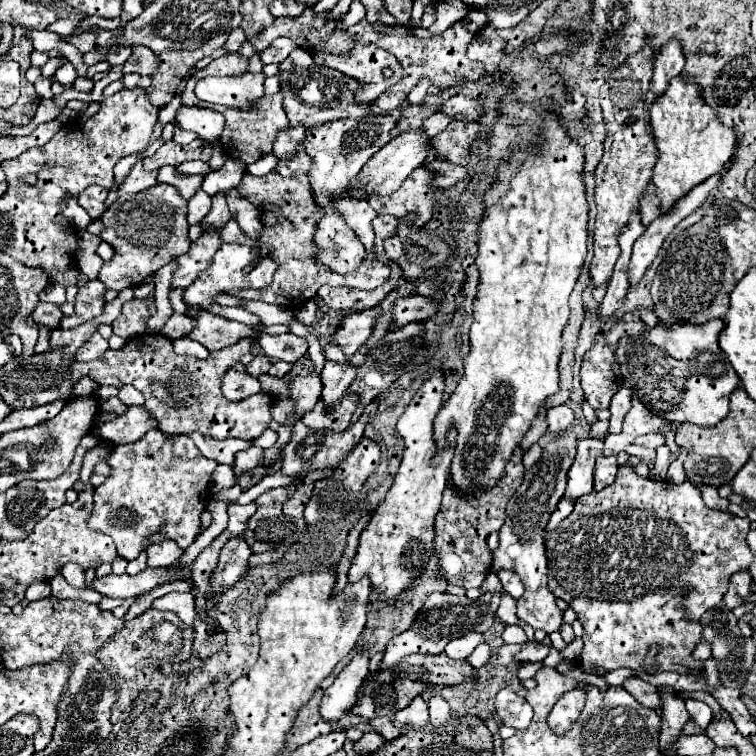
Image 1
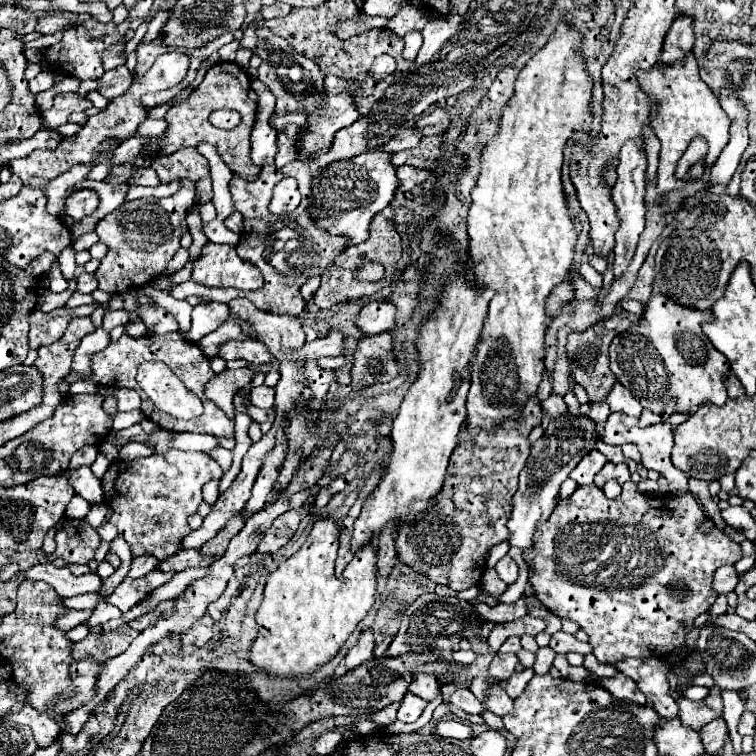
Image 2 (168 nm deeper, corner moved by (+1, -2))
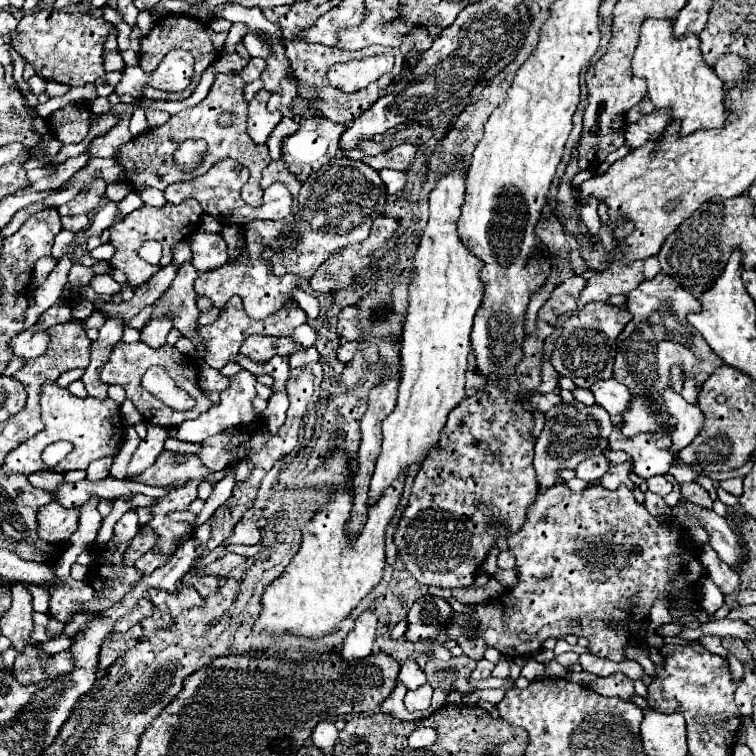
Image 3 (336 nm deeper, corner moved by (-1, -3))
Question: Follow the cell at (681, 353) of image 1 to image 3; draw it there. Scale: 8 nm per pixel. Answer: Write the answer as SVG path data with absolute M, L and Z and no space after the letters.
M657 273L655 279L643 281L637 289L627 293L627 309L633 313L633 319L625 325L625 329L619 333L617 337L617 357L615 357L615 371L613 377L623 383L625 387L629 387L629 391L633 395L663 395L667 389L671 389L671 367L681 367L683 377L691 377L695 379L697 385L703 385L707 381L707 377L723 365L723 361L719 359L719 355L715 355L711 351L711 347L705 343L705 339L699 335L699 331L695 331L695 327L691 327L691 323L687 321L689 313L699 313L699 301L693 295L687 295L687 291L683 291L669 275Z

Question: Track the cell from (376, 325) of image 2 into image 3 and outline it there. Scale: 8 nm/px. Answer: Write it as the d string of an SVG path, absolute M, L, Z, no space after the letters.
M351 305L351 307L345 307L339 315L339 335L345 339L345 341L359 341L363 331L361 331L361 325L359 325L359 307Z

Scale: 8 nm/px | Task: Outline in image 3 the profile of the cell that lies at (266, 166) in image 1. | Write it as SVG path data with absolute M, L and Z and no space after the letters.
M261 89L253 101L249 101L249 121L247 121L247 131L251 135L251 139L259 145L265 145L271 131L279 125L281 115L279 113L269 113L267 111L267 101L269 101L271 93L267 89Z

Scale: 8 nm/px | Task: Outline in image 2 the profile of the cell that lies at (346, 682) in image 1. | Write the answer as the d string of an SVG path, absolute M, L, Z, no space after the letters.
M371 630L361 632L357 644L349 648L347 656L345 656L345 658L339 662L339 666L335 668L333 678L339 678L339 676L343 676L345 672L353 670L355 666L371 660L371 658L373 658L373 646L375 646L375 642L373 642L373 632L371 632Z

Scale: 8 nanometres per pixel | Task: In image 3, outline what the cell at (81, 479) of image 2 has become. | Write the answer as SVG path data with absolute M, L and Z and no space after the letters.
M41 471L35 475L29 475L29 481L31 485L39 489L47 489L47 491L57 491L65 483L63 473L55 473L55 471Z

